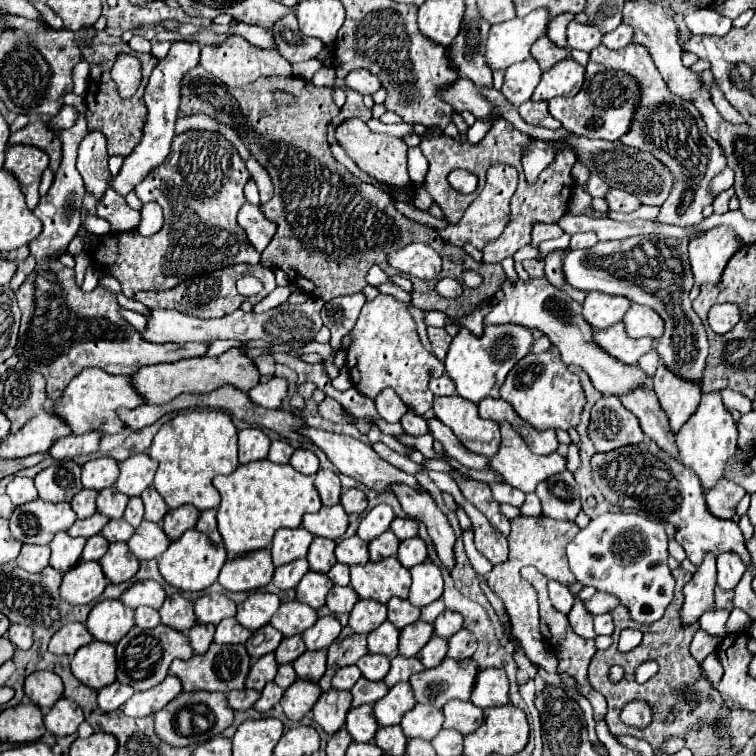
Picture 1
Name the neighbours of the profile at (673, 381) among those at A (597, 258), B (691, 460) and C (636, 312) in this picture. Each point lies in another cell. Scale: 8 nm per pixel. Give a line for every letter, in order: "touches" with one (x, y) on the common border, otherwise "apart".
A: touches (679, 376)
B: touches (692, 415)
C: apart

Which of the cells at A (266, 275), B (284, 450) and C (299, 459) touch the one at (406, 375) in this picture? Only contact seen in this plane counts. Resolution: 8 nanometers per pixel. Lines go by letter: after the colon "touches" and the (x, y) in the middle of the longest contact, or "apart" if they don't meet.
A: apart
B: apart
C: apart

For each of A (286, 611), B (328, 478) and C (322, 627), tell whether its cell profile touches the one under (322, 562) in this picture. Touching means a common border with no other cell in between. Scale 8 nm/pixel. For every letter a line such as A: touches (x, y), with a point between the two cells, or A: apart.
A: apart
B: apart
C: apart

